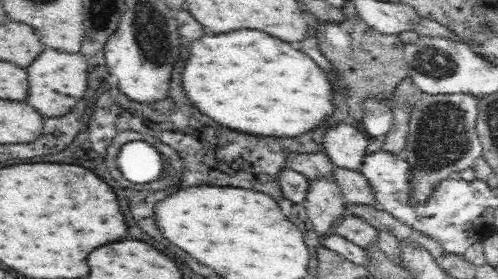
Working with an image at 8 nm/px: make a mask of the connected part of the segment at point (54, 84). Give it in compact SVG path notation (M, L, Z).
M47 48L27 67L28 96L26 102L34 107L44 118L65 115L83 97L87 83L88 61L81 53L69 53L63 50Z

